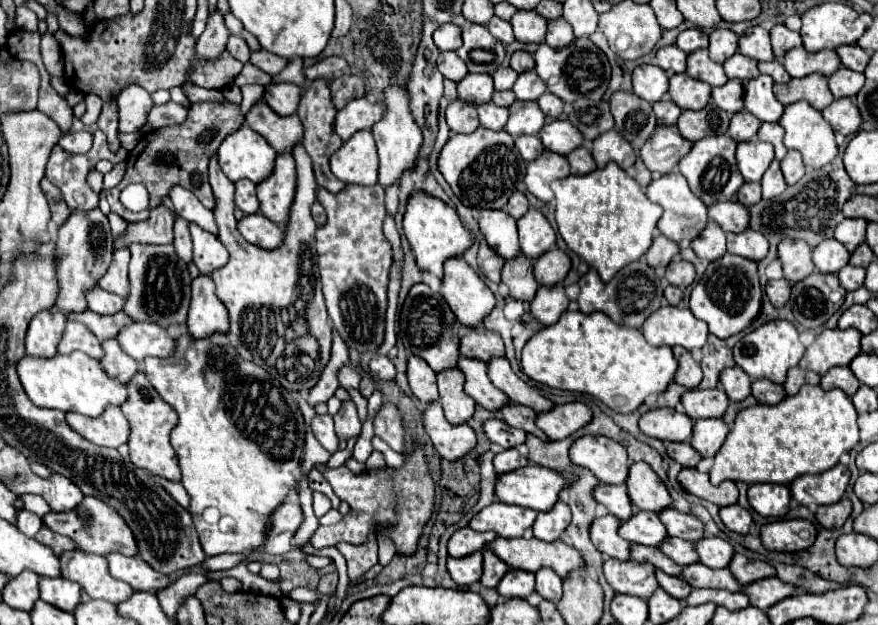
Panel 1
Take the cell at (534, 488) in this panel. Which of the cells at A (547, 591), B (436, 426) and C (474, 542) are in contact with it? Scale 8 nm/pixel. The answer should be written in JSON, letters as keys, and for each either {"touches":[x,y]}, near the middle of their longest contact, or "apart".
{"A":"apart","B":"apart","C":"apart"}

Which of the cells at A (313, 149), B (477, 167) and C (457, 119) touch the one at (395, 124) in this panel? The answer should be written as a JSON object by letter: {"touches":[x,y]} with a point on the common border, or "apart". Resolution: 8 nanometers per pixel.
{"A":"apart","B":"apart","C":"apart"}

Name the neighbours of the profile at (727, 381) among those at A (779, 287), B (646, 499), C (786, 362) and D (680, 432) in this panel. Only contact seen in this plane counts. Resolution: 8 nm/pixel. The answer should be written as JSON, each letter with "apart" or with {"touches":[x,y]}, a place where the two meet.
{"A":"apart","B":"apart","C":{"touches":[745,372]},"D":"apart"}

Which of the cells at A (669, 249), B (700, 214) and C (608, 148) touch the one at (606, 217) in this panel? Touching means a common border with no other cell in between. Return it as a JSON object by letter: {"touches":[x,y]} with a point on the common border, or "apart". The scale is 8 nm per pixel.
{"A":{"touches":[650,246]},"B":{"touches":[657,204]},"C":{"touches":[616,163]}}

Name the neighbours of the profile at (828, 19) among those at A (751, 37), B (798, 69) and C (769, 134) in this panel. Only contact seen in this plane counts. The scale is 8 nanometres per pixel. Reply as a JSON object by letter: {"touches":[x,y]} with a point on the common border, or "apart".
{"A":"apart","B":{"touches":[818,50]},"C":"apart"}

